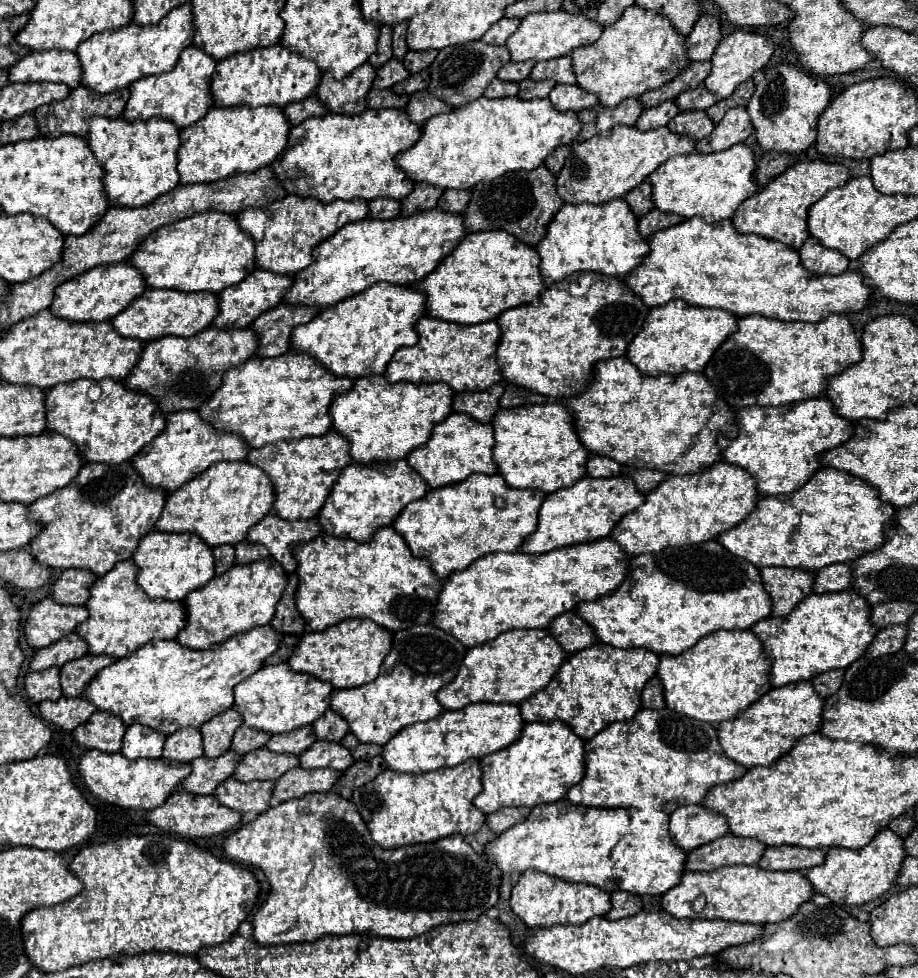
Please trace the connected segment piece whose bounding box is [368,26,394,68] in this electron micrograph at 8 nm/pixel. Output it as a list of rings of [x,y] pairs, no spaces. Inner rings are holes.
[[[382,26],[380,30],[380,38],[378,38],[378,50],[368,58],[368,62],[374,68],[384,66],[390,58],[392,58],[392,26]]]

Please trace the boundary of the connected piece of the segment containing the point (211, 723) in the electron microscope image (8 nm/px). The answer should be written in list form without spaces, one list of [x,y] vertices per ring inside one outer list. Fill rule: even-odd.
[[[228,708],[226,712],[208,720],[200,728],[202,738],[204,738],[204,756],[218,758],[224,752],[228,752],[232,744],[232,736],[240,724],[242,724],[242,716],[234,708]]]

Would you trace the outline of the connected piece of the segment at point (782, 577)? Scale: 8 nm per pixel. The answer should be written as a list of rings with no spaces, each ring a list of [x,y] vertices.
[[[762,568],[764,588],[772,598],[772,616],[788,616],[798,602],[812,594],[814,572],[794,568]]]

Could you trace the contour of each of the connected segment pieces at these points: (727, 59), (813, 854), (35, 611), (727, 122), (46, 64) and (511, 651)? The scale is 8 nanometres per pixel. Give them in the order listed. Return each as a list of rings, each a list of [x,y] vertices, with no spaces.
[[[736,30],[730,36],[722,38],[722,42],[718,44],[718,48],[712,56],[712,72],[704,80],[704,84],[708,90],[712,90],[716,96],[720,96],[720,100],[728,98],[744,80],[752,78],[752,74],[756,70],[762,70],[768,64],[772,54],[774,54],[774,42],[770,36]]]
[[[770,846],[766,848],[760,868],[764,870],[808,870],[822,864],[824,850],[808,850],[802,846]]]
[[[44,598],[30,610],[24,628],[26,640],[34,648],[50,646],[52,642],[74,632],[76,626],[82,624],[86,618],[88,618],[86,606],[62,606],[52,598]]]
[[[744,106],[732,108],[724,114],[724,118],[714,126],[714,132],[706,136],[704,140],[696,142],[698,152],[720,152],[734,144],[746,142],[746,138],[754,132],[754,126],[750,124],[750,116]]]
[[[68,50],[32,52],[10,68],[10,82],[64,82],[78,88],[80,76],[80,60]]]
[[[510,630],[496,640],[468,650],[456,678],[438,690],[438,702],[446,710],[458,710],[474,702],[514,702],[520,704],[552,680],[556,668],[568,658],[548,630]]]

